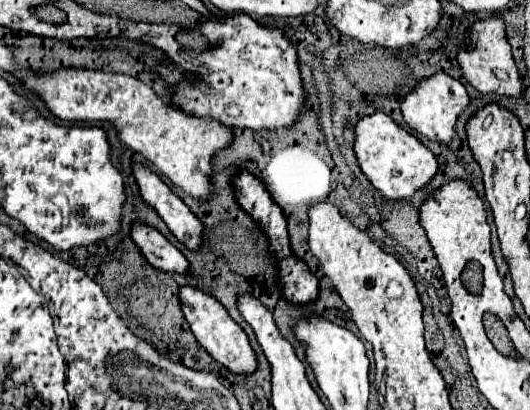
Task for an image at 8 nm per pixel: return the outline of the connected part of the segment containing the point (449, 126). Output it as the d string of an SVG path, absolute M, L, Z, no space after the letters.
M438 73L428 79L422 79L418 89L406 95L406 99L402 101L402 115L414 131L426 135L432 141L450 143L456 135L456 119L462 115L468 103L470 103L470 97L466 93L466 87L460 81L452 79L450 75Z

